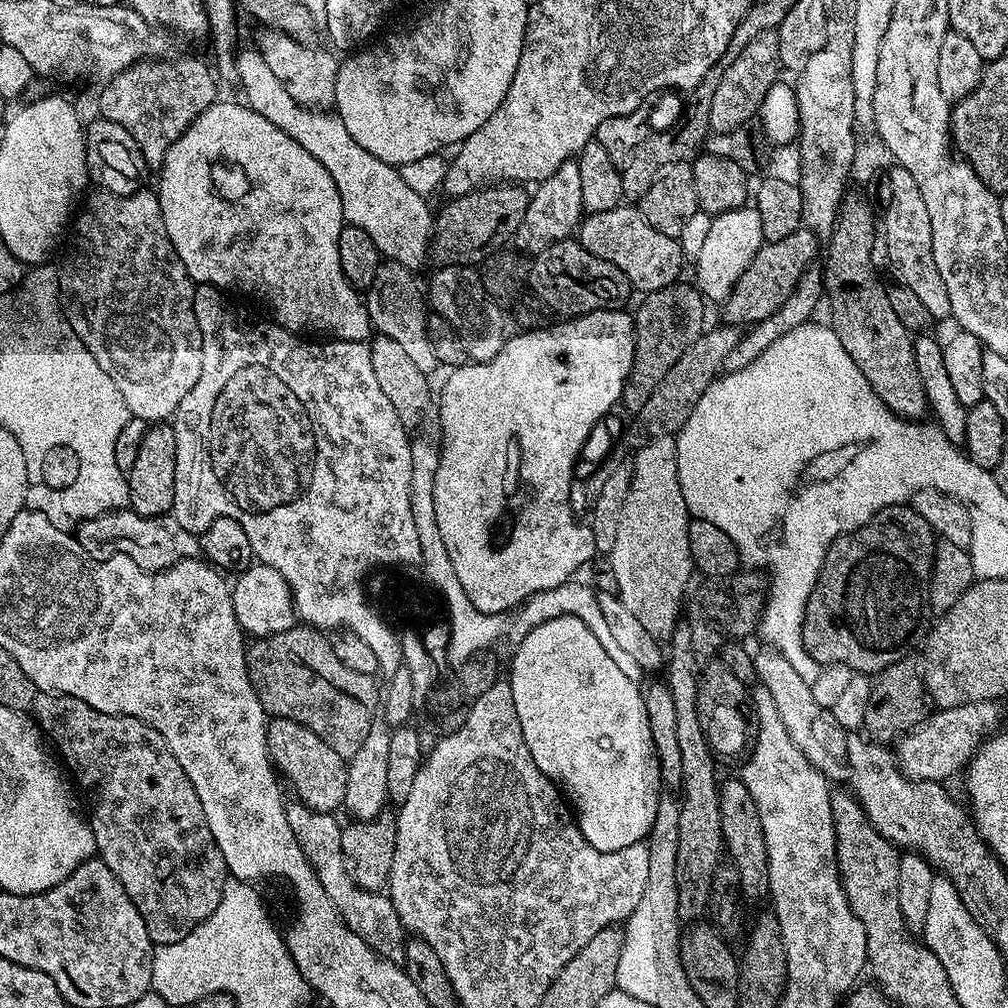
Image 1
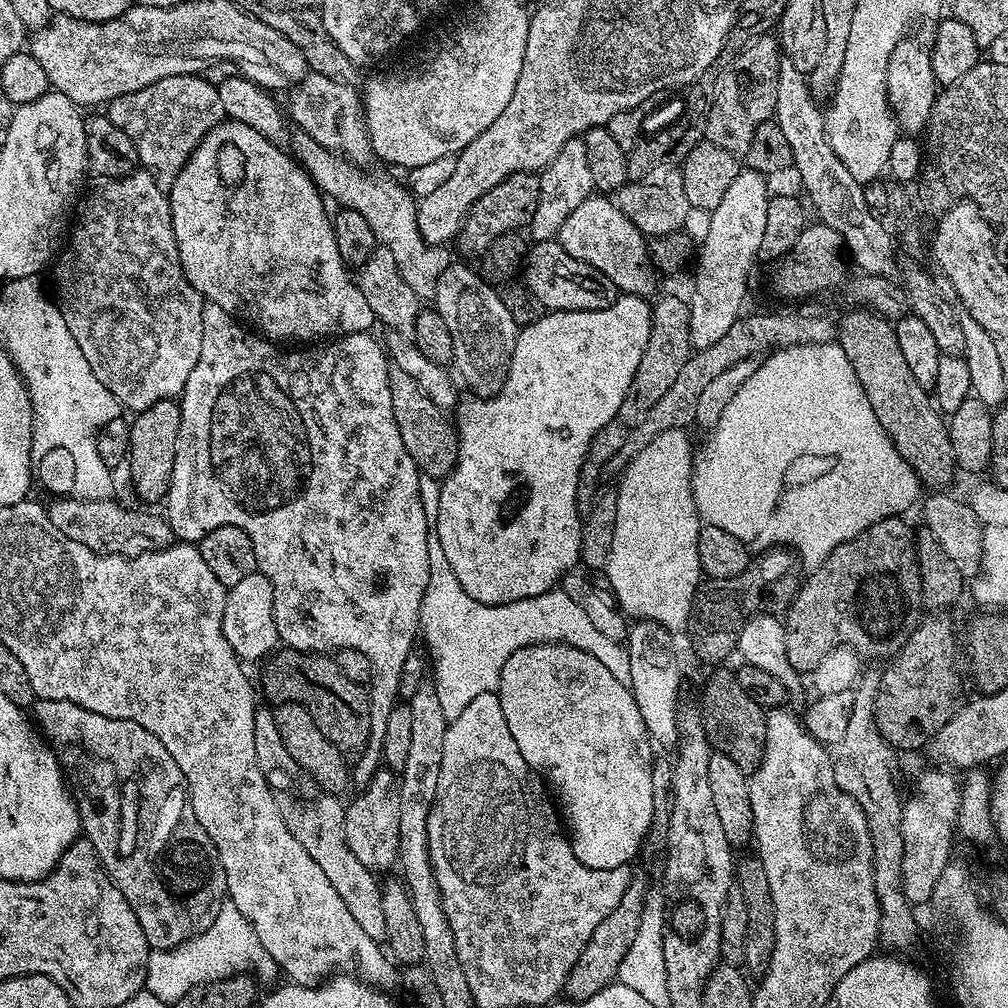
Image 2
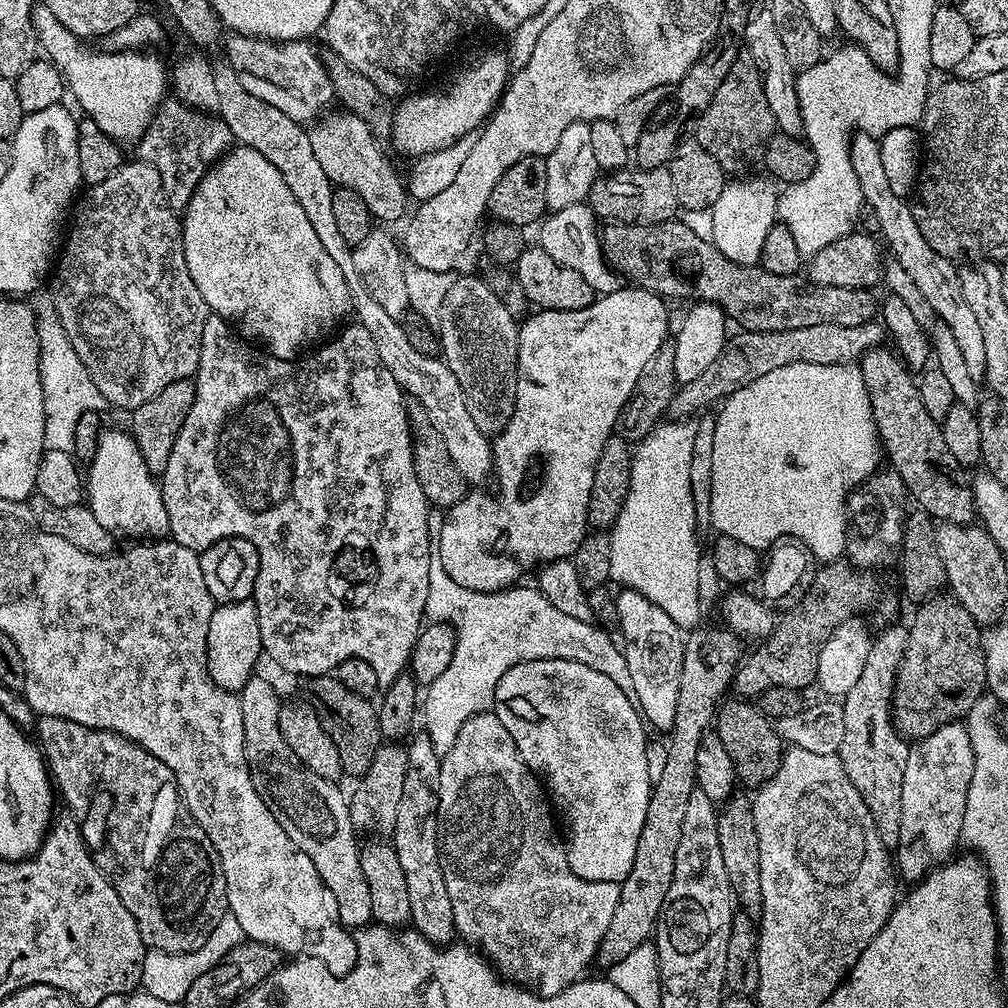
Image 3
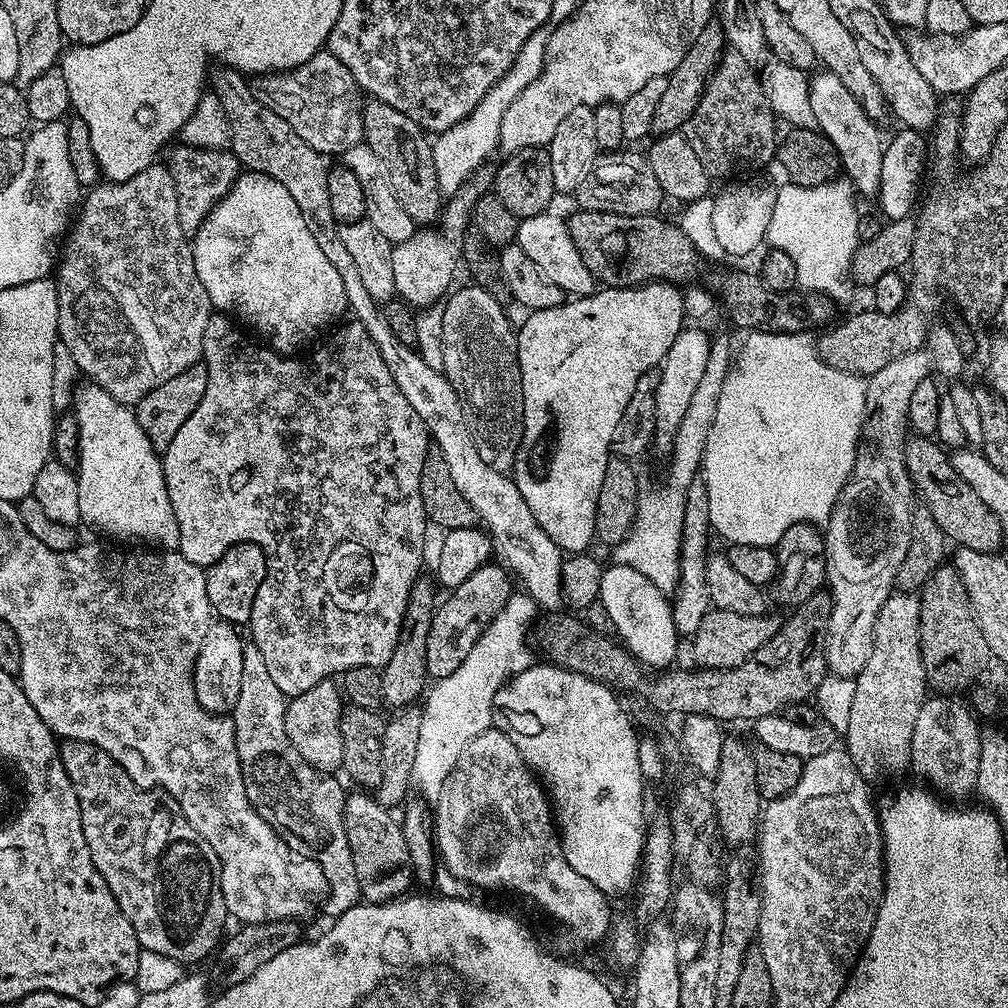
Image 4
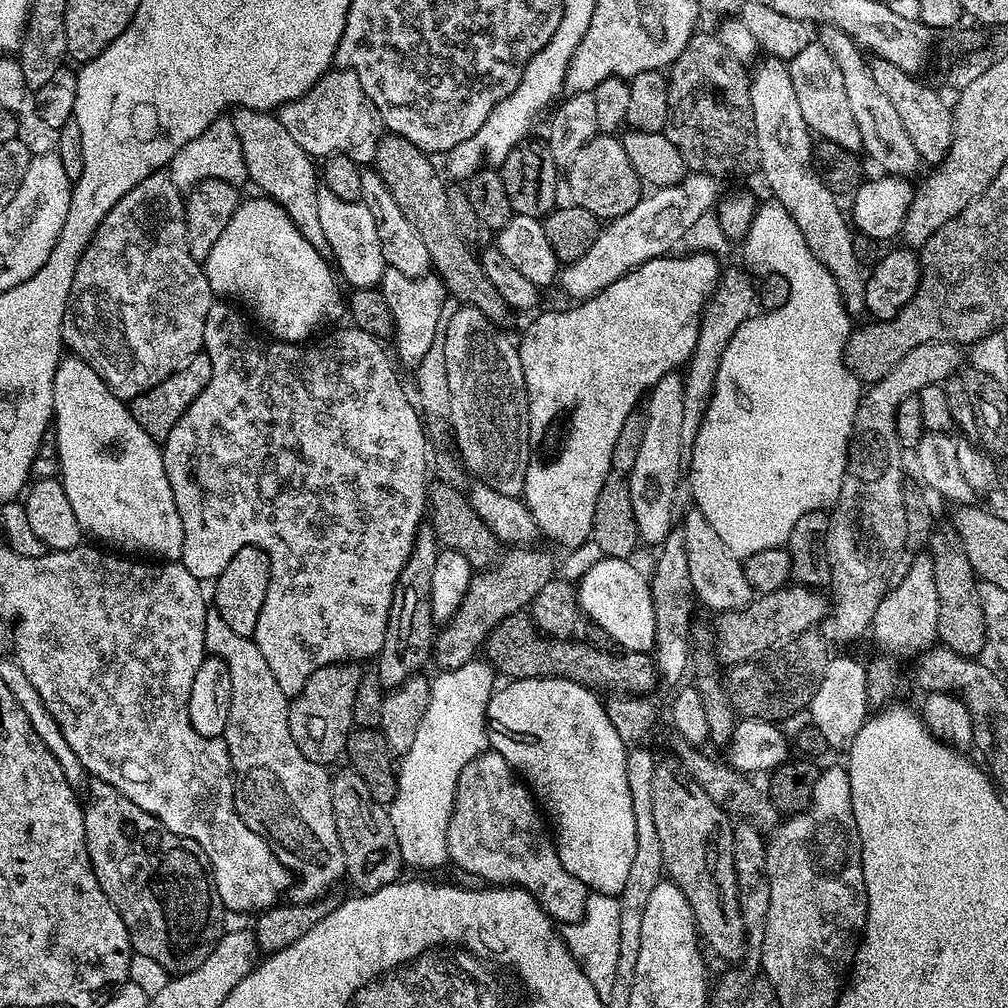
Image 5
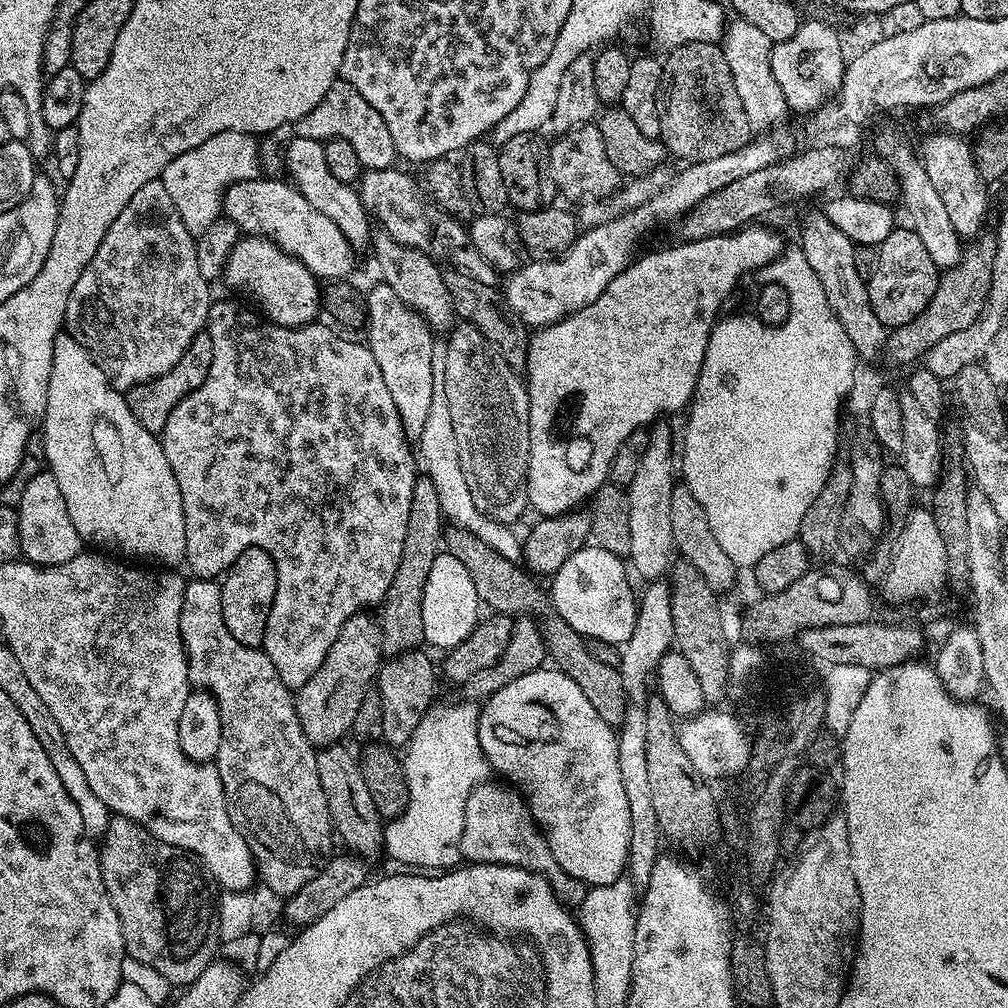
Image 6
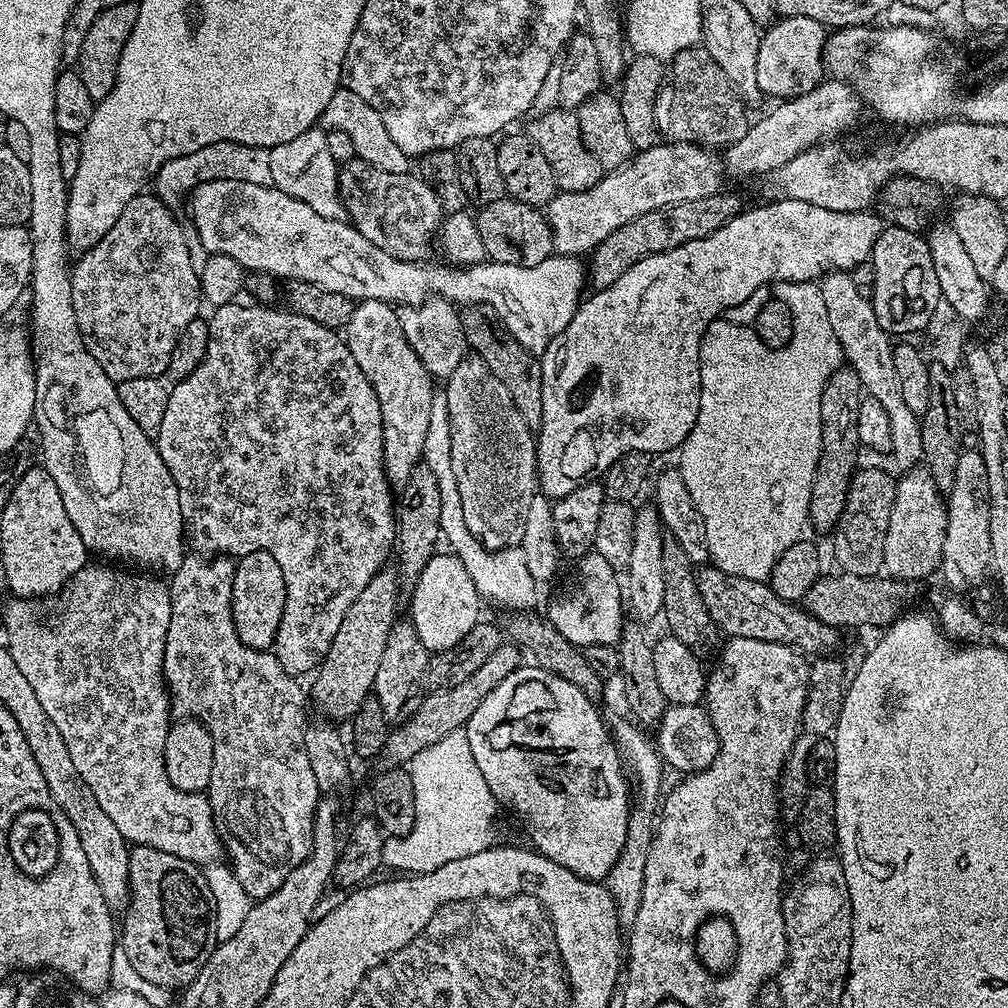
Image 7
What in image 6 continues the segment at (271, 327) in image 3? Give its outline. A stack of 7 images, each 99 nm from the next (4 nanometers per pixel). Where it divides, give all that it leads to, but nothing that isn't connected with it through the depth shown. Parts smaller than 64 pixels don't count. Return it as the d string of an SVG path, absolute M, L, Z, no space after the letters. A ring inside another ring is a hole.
M237 239L222 280L234 291L253 296L264 307L263 315L278 326L300 328L313 323L319 317L316 315L321 315L322 288L317 276L301 260L295 260L289 252L283 252L272 240Z

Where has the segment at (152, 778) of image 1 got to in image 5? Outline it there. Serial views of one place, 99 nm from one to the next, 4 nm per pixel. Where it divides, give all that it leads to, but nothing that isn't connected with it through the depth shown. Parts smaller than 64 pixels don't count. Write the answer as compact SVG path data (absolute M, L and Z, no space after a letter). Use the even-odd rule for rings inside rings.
M93 779L91 784L92 805L84 808L88 857L98 878L98 886L102 886L106 898L110 898L122 922L126 922L133 953L154 958L154 962L169 974L188 972L201 966L225 933L226 911L212 880L212 867L210 858L206 858L206 850L202 850L194 838L166 830L154 814L142 810L142 806L134 806L134 802L127 800L114 786L98 779Z

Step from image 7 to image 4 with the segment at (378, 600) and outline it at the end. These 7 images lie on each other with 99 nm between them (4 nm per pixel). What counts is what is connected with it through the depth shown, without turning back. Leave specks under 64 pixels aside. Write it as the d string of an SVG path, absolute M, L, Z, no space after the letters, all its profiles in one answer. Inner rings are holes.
M329 678L318 682L318 686L310 686L306 694L298 694L287 701L286 738L302 754L302 758L312 768L325 774L336 774L344 767L342 754L342 730L340 714L346 704L342 699L342 688L335 679Z

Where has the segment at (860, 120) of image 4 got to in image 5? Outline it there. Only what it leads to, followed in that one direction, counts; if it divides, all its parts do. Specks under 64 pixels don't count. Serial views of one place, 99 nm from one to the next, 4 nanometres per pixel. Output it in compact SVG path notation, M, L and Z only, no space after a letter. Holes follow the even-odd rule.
M819 42L808 44L806 50L800 51L794 59L787 61L787 66L790 82L794 82L794 94L798 97L798 107L802 110L802 118L806 118L809 132L834 142L846 150L859 153L864 143L862 134L858 132L858 122L854 122L854 114L846 98L842 70L838 70L838 62L830 58L824 45Z

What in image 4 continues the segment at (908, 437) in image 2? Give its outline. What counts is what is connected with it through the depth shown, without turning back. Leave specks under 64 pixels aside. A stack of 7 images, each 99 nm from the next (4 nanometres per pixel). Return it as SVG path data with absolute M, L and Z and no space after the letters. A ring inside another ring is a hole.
M913 435L905 443L904 461L913 489L928 505L930 514L934 514L934 522L938 522L944 537L951 543L953 540L953 545L979 552L996 552L999 544L1005 543L1006 537L1002 534L998 518L956 473L949 453L935 439Z

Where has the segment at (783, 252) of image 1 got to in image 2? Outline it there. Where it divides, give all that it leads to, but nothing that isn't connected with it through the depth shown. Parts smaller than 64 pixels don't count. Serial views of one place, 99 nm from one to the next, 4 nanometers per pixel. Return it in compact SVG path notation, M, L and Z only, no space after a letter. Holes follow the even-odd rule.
M819 222L809 223L798 234L798 242L775 261L772 272L772 292L784 300L804 300L807 296L816 296L827 288L836 288L840 284L840 275L844 272L844 260L840 257L845 247L844 240L836 230Z

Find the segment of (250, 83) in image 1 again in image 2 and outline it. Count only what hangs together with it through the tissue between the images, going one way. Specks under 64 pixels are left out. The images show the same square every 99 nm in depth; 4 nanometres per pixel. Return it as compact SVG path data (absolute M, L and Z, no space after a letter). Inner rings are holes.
M293 131L290 136L291 144L291 151L325 197L333 196L340 208L358 210L358 214L366 218L370 230L376 235L377 245L390 250L394 262L398 262L398 274L402 274L402 282L417 290L435 289L436 279L450 263L447 252L449 249L428 244L422 238L418 230L417 201L407 187L401 181L399 184L398 181L387 180L384 176L371 176L363 167L318 146L318 142L314 142L314 138L310 138L305 132Z

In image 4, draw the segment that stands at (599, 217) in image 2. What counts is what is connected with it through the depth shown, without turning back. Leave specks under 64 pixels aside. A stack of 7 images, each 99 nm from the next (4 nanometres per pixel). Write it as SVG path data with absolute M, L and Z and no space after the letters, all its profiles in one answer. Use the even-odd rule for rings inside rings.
M555 210L523 217L516 225L516 239L514 242L526 254L526 258L530 258L530 262L534 262L534 266L538 266L540 273L550 282L554 282L554 286L561 288L569 297L579 298L597 291L598 281L596 277L590 274L590 270L586 270L586 262L582 262L582 254L578 254L578 246L574 246L574 238L570 238L568 233L567 219L563 215L560 217Z

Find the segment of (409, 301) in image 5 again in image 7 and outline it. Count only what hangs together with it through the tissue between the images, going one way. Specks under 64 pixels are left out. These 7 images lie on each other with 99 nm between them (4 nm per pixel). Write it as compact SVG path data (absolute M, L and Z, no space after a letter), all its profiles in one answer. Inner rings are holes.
M359 301L346 325L346 343L350 354L354 354L354 362L362 366L362 372L378 394L378 404L382 410L384 469L388 483L402 486L406 478L410 478L414 466L424 458L422 446L426 443L426 429L430 423L434 377L428 373L426 366L422 366L410 342L406 342L400 313L389 301Z

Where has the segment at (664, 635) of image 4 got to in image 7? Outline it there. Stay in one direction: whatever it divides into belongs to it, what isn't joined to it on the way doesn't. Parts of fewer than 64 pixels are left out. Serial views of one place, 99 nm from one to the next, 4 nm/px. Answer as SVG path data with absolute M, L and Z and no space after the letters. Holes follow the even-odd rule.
M591 551L587 556L579 557L576 568L576 585L569 592L564 592L546 612L546 618L557 628L562 637L568 639L570 643L588 650L591 644L619 645L620 634L624 631L626 623L626 604L622 599L622 584L616 581L617 569L606 562L595 551Z

